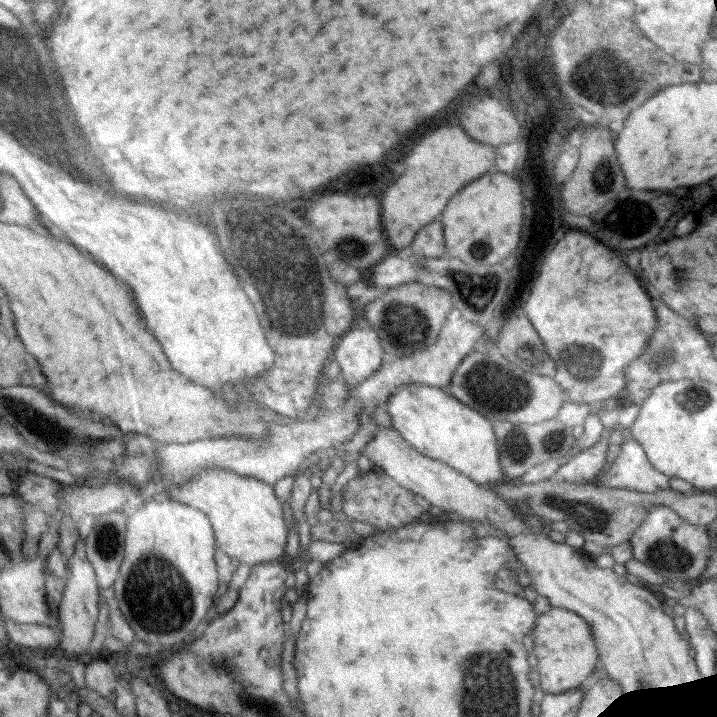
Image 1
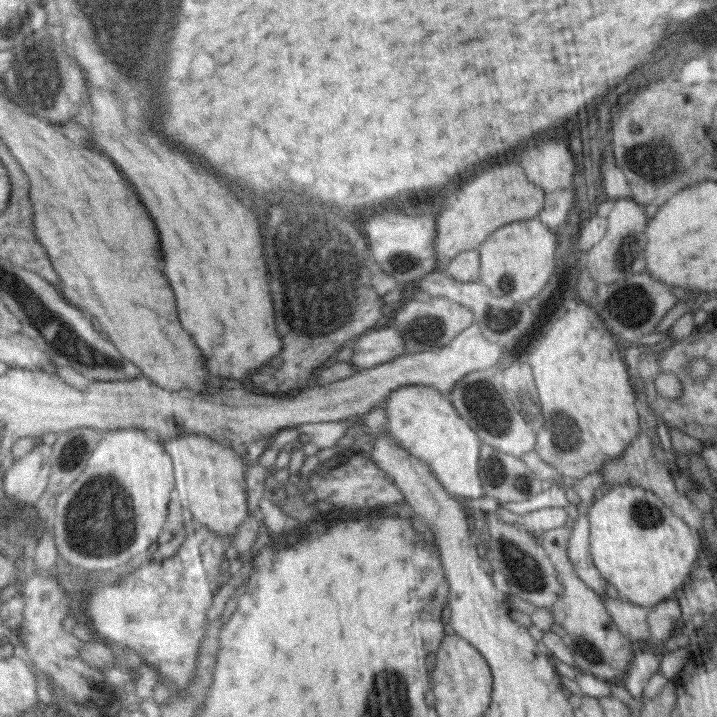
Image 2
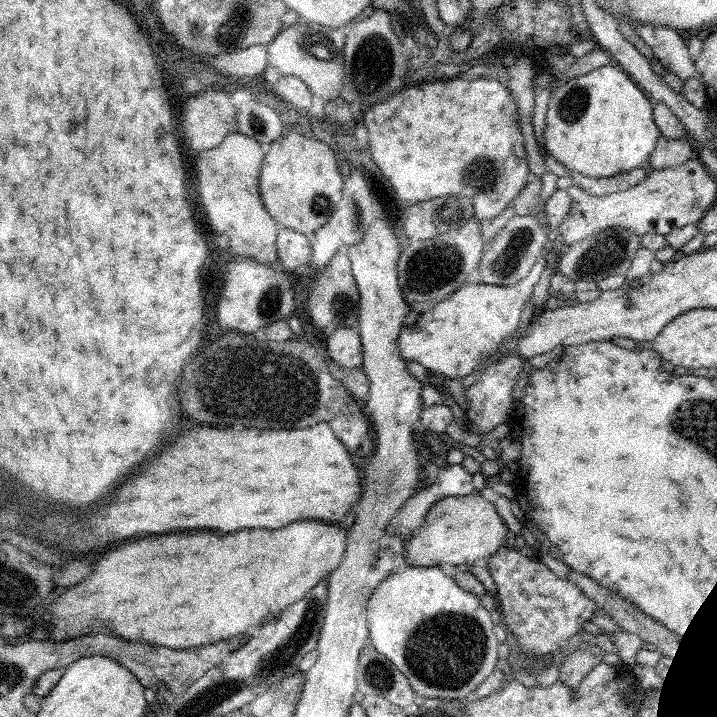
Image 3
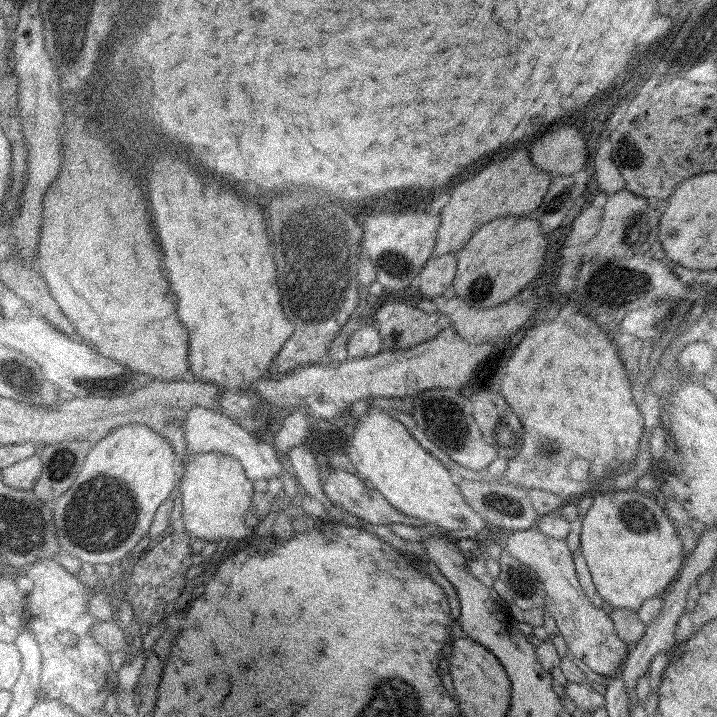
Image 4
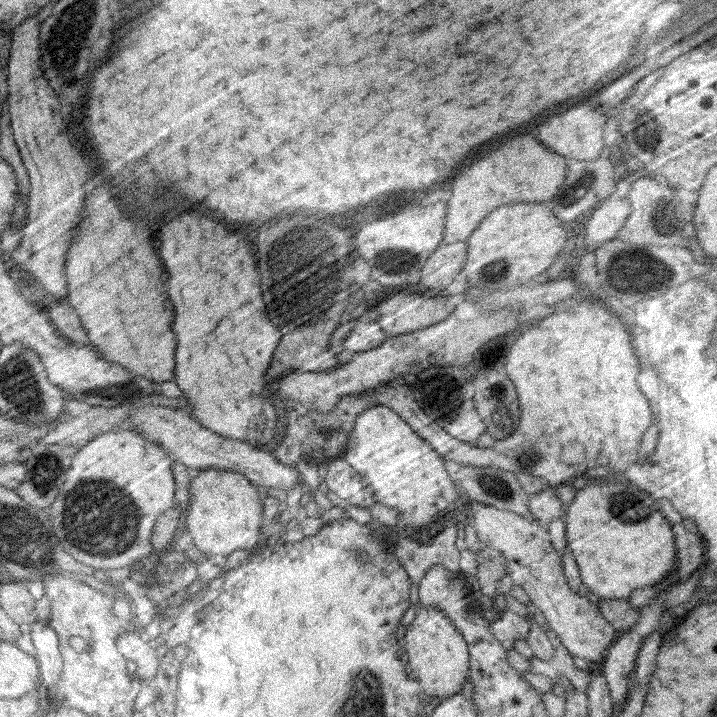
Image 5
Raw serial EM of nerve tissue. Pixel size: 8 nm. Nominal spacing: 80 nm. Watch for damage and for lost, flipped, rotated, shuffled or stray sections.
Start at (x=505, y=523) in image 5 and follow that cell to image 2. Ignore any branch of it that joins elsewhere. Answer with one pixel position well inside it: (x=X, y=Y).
(x=584, y=623)

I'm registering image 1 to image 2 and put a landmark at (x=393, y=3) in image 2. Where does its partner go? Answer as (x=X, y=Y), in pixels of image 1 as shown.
(x=264, y=3)

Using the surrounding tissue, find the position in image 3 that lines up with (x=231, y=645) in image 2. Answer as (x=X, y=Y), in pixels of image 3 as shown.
(x=590, y=560)

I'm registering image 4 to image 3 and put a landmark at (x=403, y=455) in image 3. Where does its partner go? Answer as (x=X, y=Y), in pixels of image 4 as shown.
(x=274, y=408)

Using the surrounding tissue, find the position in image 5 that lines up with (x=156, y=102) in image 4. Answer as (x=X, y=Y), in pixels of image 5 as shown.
(x=157, y=134)

